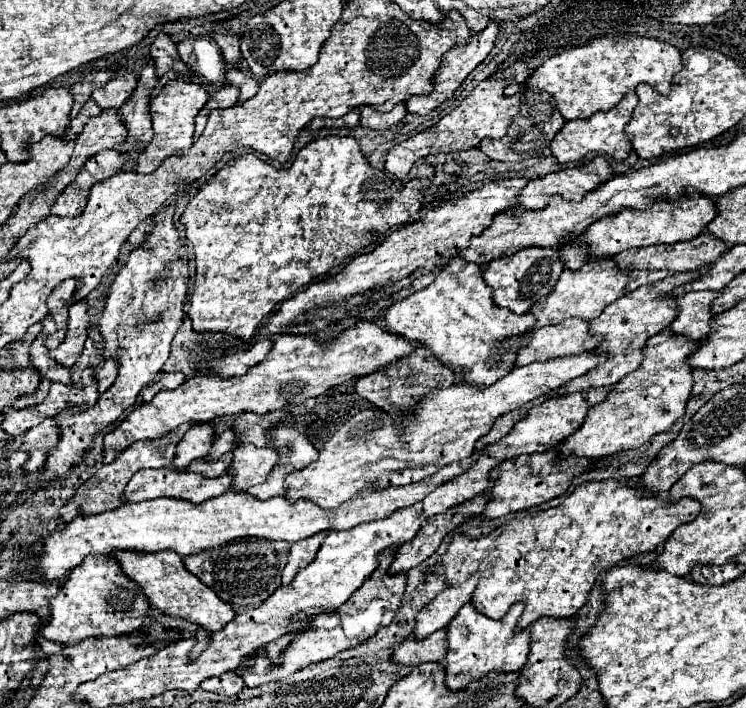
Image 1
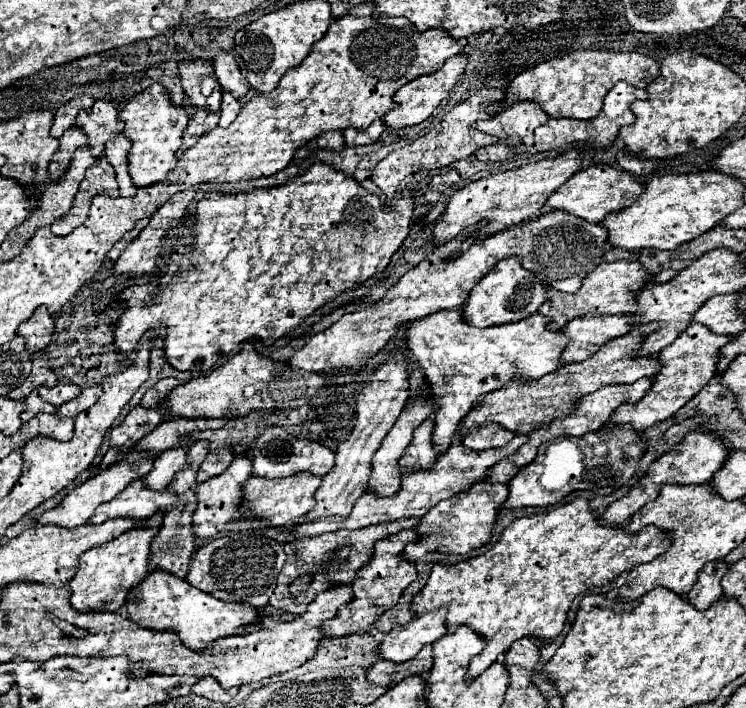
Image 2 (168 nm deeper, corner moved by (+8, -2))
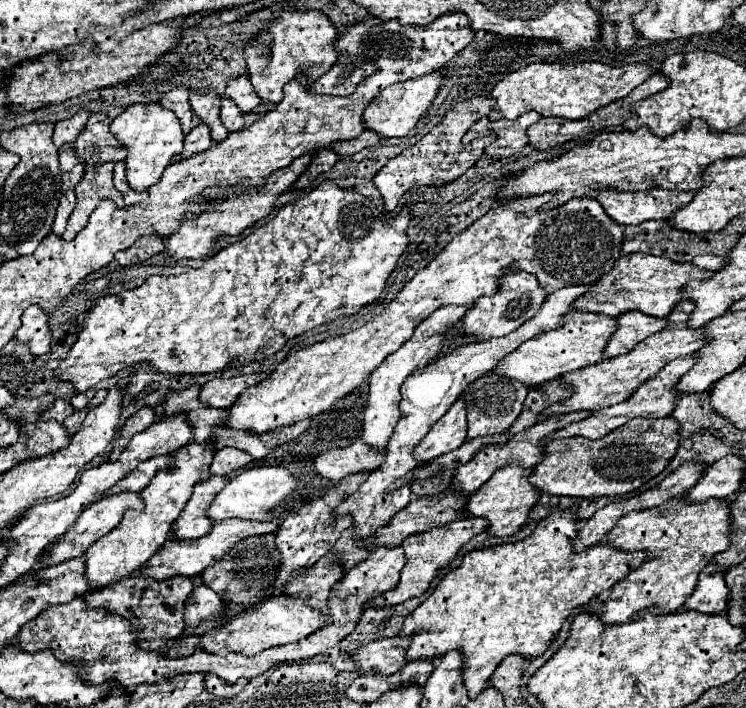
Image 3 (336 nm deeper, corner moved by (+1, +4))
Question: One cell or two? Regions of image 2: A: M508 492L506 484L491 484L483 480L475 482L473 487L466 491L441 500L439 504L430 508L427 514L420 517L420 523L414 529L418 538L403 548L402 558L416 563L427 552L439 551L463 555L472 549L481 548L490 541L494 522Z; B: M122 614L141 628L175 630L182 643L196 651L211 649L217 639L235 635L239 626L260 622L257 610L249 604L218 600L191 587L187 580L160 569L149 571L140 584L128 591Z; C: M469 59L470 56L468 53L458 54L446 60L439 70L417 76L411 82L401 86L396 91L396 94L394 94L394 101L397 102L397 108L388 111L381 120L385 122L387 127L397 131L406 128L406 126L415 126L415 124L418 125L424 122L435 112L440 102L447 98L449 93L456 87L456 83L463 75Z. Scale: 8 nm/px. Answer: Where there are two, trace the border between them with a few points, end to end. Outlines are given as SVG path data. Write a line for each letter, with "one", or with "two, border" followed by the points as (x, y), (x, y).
A: one
B: one
C: one

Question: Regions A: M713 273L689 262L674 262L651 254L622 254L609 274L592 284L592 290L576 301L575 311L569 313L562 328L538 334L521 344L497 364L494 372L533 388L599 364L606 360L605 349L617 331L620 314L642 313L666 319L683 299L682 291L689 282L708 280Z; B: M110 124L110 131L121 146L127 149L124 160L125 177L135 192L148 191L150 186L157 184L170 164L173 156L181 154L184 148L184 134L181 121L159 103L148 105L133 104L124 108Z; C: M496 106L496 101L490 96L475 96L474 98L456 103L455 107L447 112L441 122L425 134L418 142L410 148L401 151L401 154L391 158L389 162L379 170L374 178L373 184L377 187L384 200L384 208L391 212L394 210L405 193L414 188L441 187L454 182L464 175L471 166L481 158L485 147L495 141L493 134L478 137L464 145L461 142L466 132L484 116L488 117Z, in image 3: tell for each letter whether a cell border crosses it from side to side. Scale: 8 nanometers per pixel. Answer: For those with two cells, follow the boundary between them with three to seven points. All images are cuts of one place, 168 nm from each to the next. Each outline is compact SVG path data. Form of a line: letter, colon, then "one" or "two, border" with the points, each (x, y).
A: two, border (575, 310), (606, 313), (616, 317)
B: one
C: one

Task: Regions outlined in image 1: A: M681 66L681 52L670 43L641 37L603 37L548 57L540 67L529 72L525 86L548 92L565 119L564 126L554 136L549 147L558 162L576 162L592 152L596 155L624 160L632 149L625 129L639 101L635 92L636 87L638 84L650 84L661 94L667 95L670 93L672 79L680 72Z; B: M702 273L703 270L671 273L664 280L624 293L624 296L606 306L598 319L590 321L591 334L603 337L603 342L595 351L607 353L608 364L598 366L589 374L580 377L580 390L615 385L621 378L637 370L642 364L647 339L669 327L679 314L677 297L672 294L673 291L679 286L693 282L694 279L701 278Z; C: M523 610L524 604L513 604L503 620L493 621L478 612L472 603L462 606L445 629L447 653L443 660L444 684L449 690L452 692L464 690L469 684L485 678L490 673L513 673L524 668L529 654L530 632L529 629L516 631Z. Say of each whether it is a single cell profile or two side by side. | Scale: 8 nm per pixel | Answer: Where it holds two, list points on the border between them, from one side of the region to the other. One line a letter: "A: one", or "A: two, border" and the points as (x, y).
A: two, border (634, 90), (630, 89), (610, 109), (596, 111), (588, 117), (567, 119), (565, 121)
B: one
C: one

